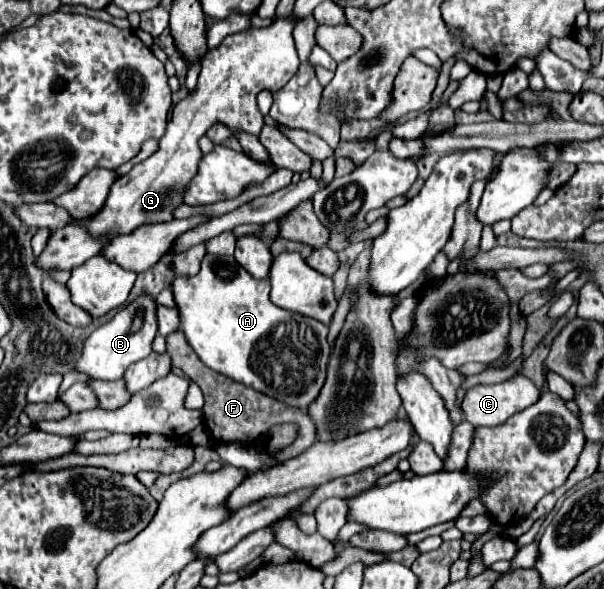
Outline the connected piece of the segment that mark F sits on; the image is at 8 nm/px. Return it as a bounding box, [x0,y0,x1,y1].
[167,330,315,462]

